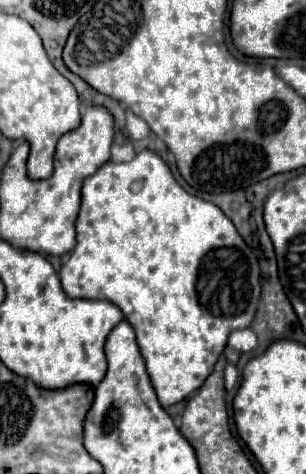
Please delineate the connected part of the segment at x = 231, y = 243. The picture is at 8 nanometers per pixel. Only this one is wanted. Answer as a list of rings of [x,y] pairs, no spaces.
[[[143,150],[139,152],[131,162],[123,162],[123,164],[113,164],[107,162],[103,164],[93,176],[89,176],[83,182],[83,200],[81,200],[81,210],[79,210],[79,218],[77,218],[77,246],[73,248],[69,260],[61,266],[59,270],[59,278],[63,284],[63,290],[69,298],[89,298],[89,300],[109,300],[113,304],[117,304],[125,318],[133,324],[135,334],[137,334],[137,344],[141,348],[141,354],[147,362],[147,372],[151,378],[151,384],[157,392],[159,402],[167,408],[171,404],[181,402],[183,398],[187,398],[189,394],[193,394],[197,388],[201,388],[201,384],[207,380],[207,376],[211,374],[217,358],[221,356],[227,338],[233,330],[239,328],[247,328],[255,316],[257,310],[257,302],[259,302],[259,292],[261,292],[261,282],[259,282],[259,262],[257,256],[253,254],[253,250],[249,252],[247,244],[243,242],[243,238],[239,236],[239,232],[235,230],[233,222],[221,212],[221,208],[217,208],[215,204],[201,200],[197,196],[191,196],[189,192],[185,192],[177,180],[173,178],[169,166],[151,150]]]

